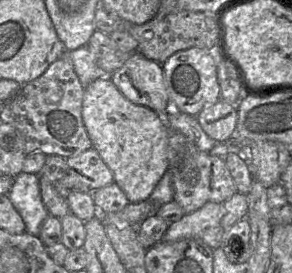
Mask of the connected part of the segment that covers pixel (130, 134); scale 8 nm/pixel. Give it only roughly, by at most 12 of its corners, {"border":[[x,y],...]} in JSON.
{"border":[[109,76],[84,87],[93,148],[129,203],[168,170],[164,117]]}

